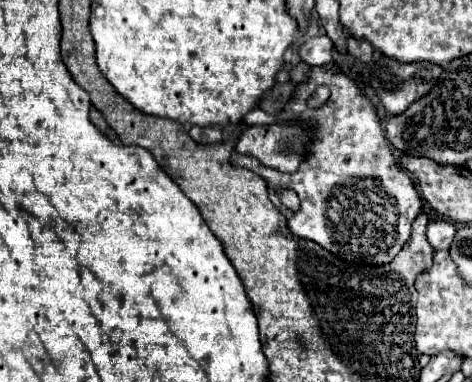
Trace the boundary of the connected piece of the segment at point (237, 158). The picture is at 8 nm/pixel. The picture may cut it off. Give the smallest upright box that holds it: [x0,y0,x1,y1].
[231,64,421,262]

